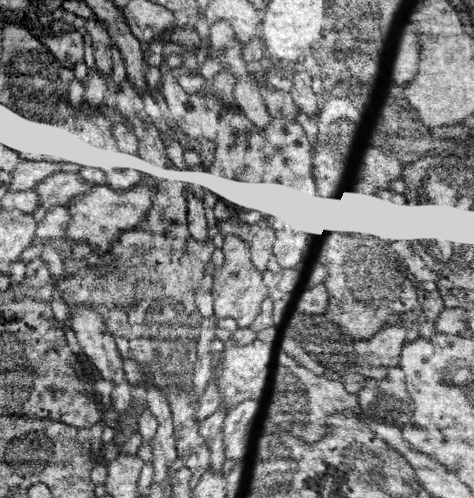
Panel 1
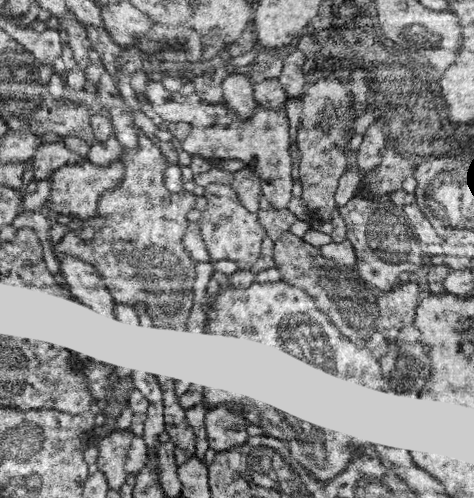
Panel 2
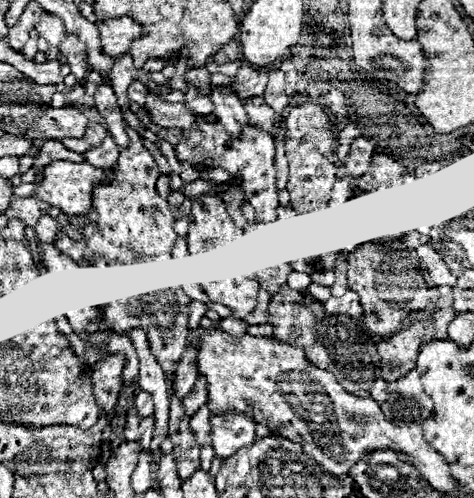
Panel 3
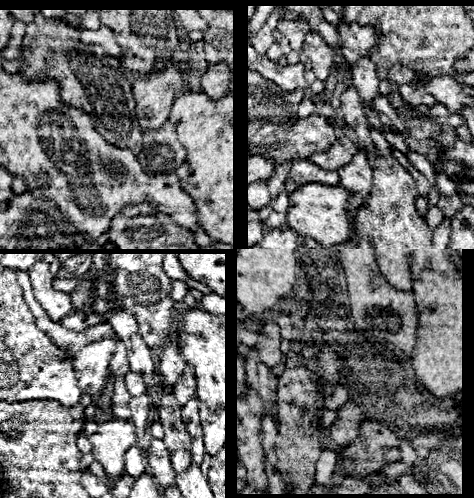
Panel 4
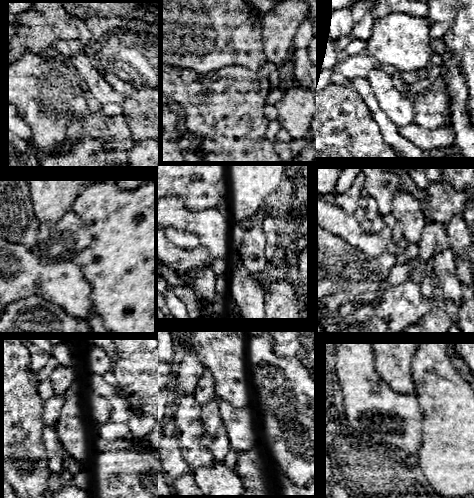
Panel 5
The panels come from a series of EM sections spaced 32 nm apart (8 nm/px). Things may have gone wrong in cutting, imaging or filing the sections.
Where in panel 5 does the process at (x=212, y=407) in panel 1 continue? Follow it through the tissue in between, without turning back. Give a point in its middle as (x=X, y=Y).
(x=205, y=393)

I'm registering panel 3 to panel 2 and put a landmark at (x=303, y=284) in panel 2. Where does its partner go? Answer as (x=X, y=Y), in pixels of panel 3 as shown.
(x=300, y=342)

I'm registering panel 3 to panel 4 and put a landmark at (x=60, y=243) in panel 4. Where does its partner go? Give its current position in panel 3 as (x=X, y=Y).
(x=304, y=485)

